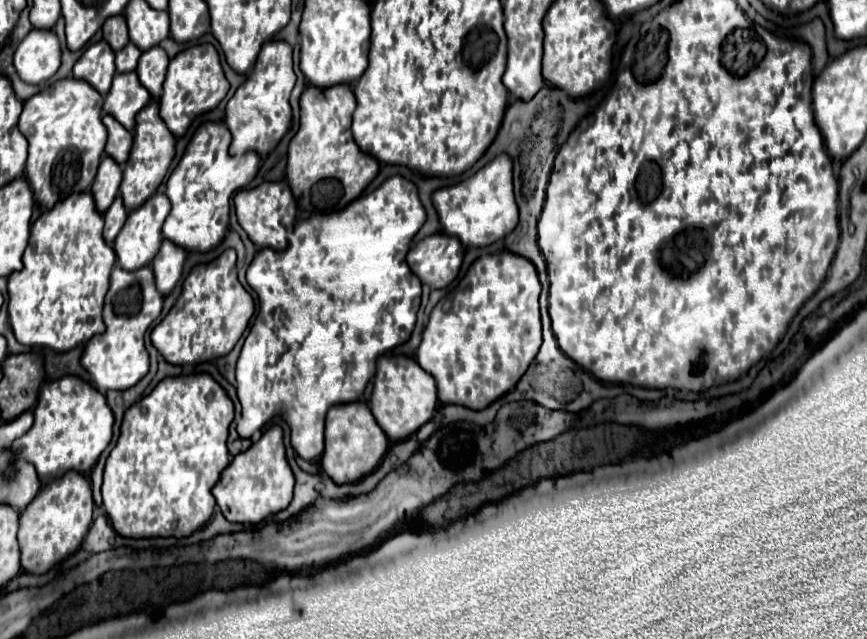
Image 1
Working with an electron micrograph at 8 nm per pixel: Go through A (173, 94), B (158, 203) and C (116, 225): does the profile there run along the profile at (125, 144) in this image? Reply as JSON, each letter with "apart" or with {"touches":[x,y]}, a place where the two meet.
{"A":"apart","B":"apart","C":"apart"}

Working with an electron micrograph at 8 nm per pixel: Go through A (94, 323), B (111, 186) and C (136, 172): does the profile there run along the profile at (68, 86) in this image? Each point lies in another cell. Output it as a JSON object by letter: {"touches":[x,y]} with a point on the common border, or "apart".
{"A":{"touches":[66,197]},"B":{"touches":[96,171]},"C":"apart"}

